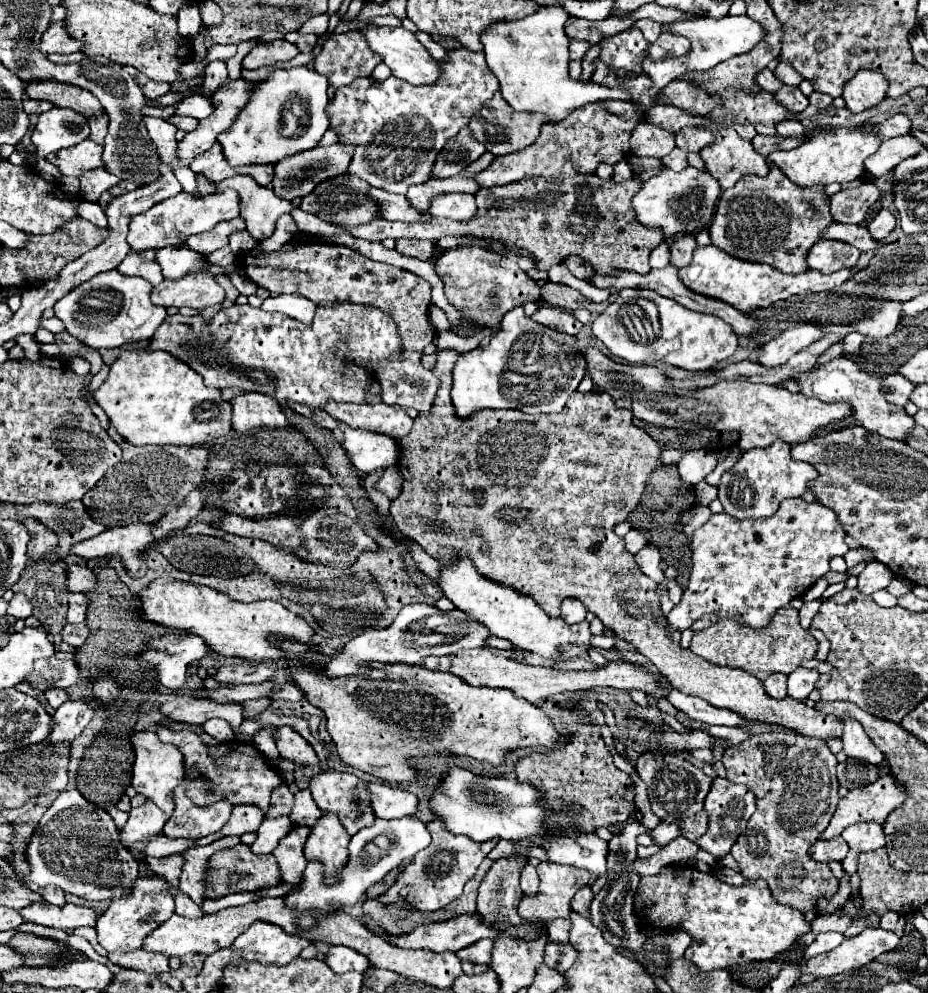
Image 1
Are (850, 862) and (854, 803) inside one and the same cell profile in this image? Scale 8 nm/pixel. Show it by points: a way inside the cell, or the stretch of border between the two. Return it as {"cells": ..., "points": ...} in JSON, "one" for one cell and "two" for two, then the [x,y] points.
{"cells":"two","points":[[841,836],[841,833],[847,827],[857,823],[876,821],[877,823],[884,824]]}

